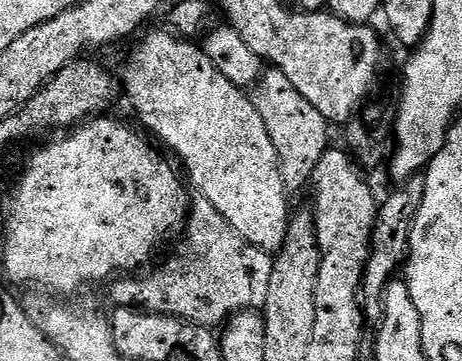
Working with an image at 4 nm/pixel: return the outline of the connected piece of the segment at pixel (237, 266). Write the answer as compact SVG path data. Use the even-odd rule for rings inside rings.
M198 197L190 205L180 238L177 251L154 274L149 274L146 278L121 276L108 287L109 298L114 302L114 307L143 310L147 314L166 314L172 318L181 318L184 322L210 328L220 327L235 314L264 307L267 288L271 284L274 255L243 240L243 236L239 236L239 232L235 232L235 228L231 228L231 224L227 224L227 220L219 216L219 212L215 212L208 200Z

